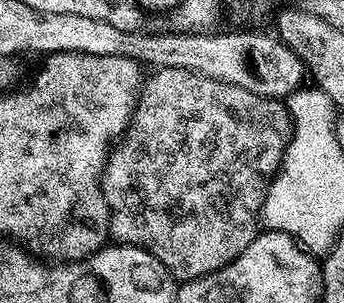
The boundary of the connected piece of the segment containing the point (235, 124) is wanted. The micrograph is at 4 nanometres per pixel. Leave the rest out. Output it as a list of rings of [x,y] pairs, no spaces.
[[[160,67],[154,72],[151,80],[142,84],[129,118],[127,140],[123,143],[123,152],[106,160],[101,172],[101,188],[103,200],[107,203],[109,216],[109,235],[116,244],[128,247],[139,247],[147,251],[170,273],[176,281],[200,279],[202,275],[213,273],[225,265],[229,265],[255,240],[261,231],[261,212],[267,190],[271,188],[271,181],[279,174],[283,166],[283,155],[287,152],[287,145],[291,142],[291,114],[278,98],[258,95],[249,89],[241,89],[241,85],[225,83],[208,75],[199,74],[190,69],[176,67]]]

